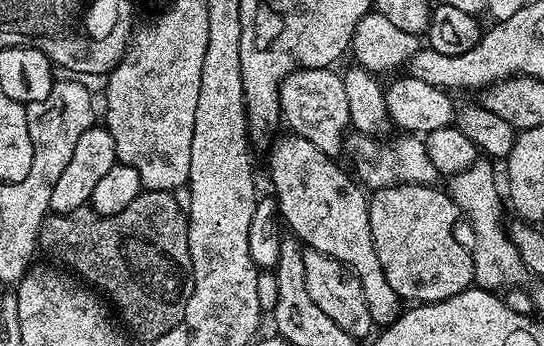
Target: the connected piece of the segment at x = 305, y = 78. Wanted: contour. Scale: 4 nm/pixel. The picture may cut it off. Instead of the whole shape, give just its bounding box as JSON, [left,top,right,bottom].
[278,68,351,158]

